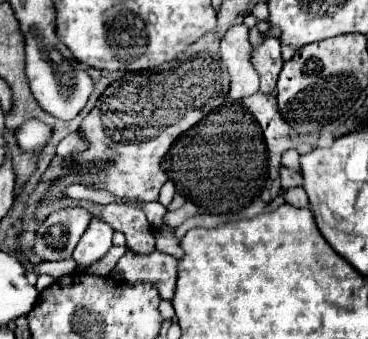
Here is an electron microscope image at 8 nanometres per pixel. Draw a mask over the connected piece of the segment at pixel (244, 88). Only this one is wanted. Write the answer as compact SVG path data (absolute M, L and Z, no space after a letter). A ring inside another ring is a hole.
M236 25L226 31L220 43L222 61L230 73L230 99L242 99L258 93L258 73L250 63L252 45L248 41L248 27Z

